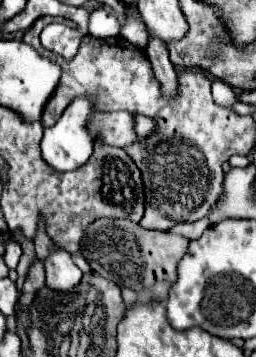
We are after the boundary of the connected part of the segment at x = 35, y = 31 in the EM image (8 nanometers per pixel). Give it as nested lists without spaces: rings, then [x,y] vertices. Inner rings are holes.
[[[41,16],[41,20],[35,20],[35,24],[25,32],[25,36],[23,36],[23,40],[27,42],[27,44],[31,44],[33,48],[37,48],[43,56],[47,56],[47,58],[53,58],[53,52],[51,50],[45,50],[43,46],[41,46],[41,42],[39,42],[39,34],[41,34],[41,30],[47,26],[47,24],[51,24],[51,22],[63,22],[65,26],[71,26],[71,28],[75,28],[75,24],[71,22],[71,20],[65,20],[65,18],[51,18],[51,16]]]

